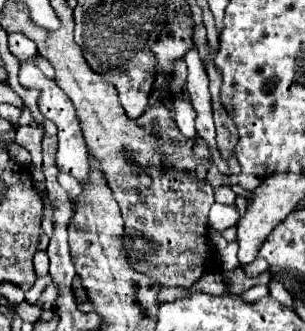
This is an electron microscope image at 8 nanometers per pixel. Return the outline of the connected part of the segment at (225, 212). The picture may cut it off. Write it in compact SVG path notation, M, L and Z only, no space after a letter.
M214 204L210 210L210 226L212 228L232 228L238 224L238 208L236 204L226 206L226 204Z

